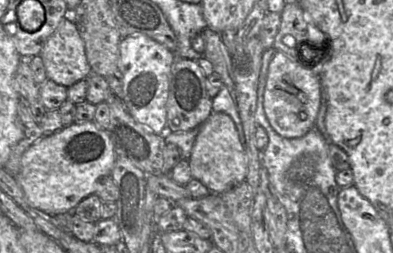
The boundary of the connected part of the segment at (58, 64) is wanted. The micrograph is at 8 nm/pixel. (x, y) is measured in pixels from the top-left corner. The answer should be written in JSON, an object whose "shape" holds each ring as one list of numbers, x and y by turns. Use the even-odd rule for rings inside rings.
{"shape":[[71,16,61,20,39,53,49,80,68,88,91,73,81,38]]}

